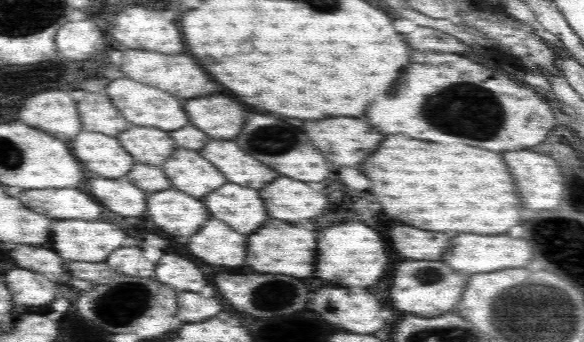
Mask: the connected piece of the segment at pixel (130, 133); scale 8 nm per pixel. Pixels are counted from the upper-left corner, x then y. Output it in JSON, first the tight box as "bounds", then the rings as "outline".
{"bounds":[117,127,176,165],"outline":[[[130,127],[119,133],[117,138],[121,141],[122,147],[136,157],[138,163],[160,165],[176,149],[176,143],[162,129]]]}

